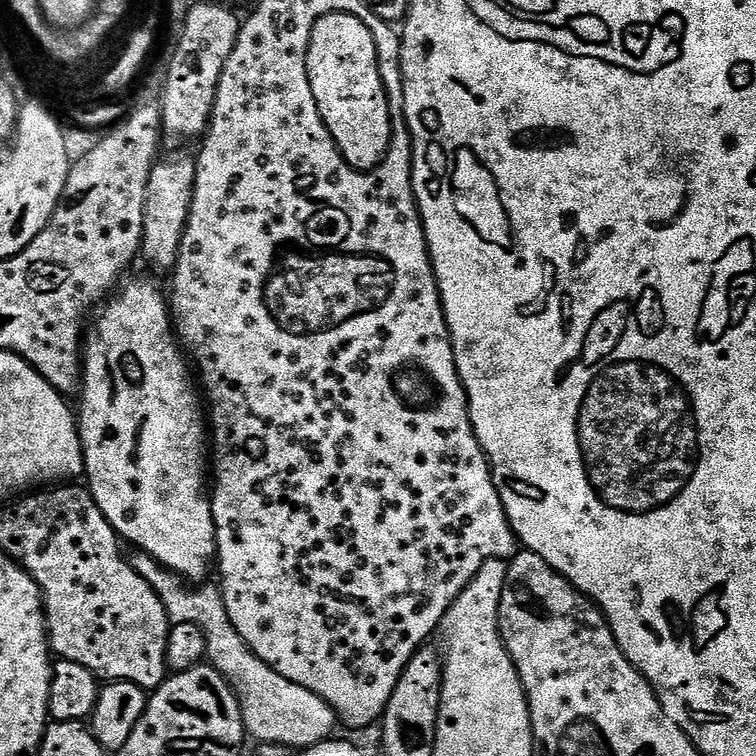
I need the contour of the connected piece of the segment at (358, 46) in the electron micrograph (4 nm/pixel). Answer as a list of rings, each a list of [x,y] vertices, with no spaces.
[[[331,12],[314,24],[307,50],[307,77],[310,78],[310,88],[319,113],[326,122],[328,135],[339,146],[344,160],[357,172],[371,172],[388,152],[389,142],[392,141],[392,119],[380,67],[377,65],[377,44],[369,27],[359,16],[349,12]]]

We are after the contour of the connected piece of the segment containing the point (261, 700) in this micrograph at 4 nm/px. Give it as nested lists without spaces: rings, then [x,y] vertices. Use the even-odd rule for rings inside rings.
[[[136,554],[131,557],[131,562],[132,569],[146,578],[146,582],[150,582],[153,590],[160,595],[163,615],[173,625],[194,623],[204,631],[208,640],[207,663],[217,668],[232,685],[232,691],[240,700],[244,726],[251,739],[253,736],[264,744],[285,744],[288,748],[303,750],[324,743],[335,733],[332,731],[338,725],[338,717],[329,704],[318,698],[318,694],[306,690],[306,686],[298,686],[282,678],[282,674],[266,666],[266,662],[262,662],[262,658],[258,658],[250,646],[242,642],[242,634],[234,630],[234,622],[230,622],[230,614],[226,614],[219,587],[185,586],[181,577],[163,568],[152,556]]]

